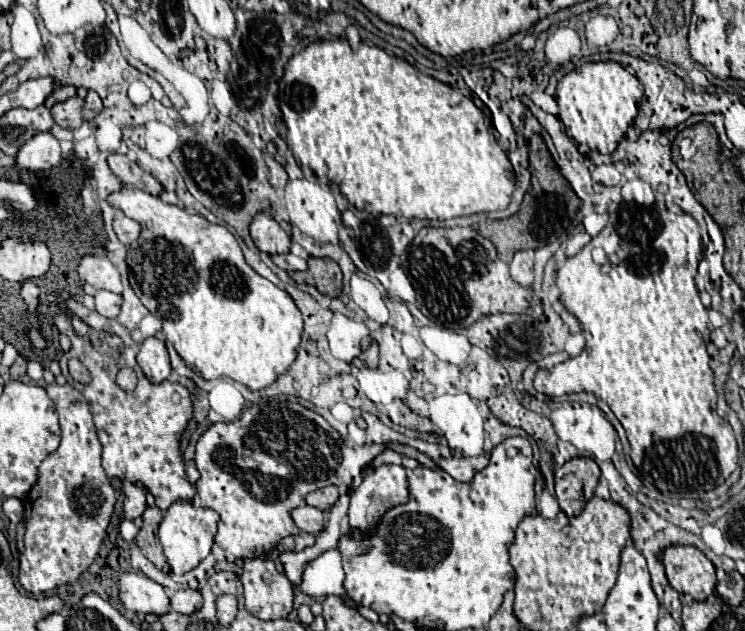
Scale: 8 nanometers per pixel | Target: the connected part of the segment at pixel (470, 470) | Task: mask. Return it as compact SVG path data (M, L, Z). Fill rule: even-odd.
M449 457L449 459L441 459L437 465L447 471L455 481L471 481L473 475L477 471L481 471L481 465L485 467L485 457Z

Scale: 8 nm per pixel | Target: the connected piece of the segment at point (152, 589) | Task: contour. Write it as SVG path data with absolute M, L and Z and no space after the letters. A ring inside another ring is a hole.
M137 571L119 575L119 599L125 609L143 615L165 615L169 611L169 597L165 595L165 589Z

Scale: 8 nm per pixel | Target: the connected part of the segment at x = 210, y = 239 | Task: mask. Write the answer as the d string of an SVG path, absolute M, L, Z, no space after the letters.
M125 185L121 191L111 193L107 203L141 223L139 239L127 251L131 287L141 303L153 315L161 317L167 341L173 343L175 351L191 371L199 373L203 379L229 377L253 391L259 391L289 369L295 361L303 333L301 313L283 289L257 275L245 263L239 243L227 227L213 225L203 215L193 215L177 205L163 203L159 197L141 189L129 189Z

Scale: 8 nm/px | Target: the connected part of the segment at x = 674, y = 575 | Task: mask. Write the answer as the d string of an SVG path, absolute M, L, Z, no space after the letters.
M671 545L663 549L661 561L665 565L667 583L695 601L705 601L717 585L713 563L693 545Z

